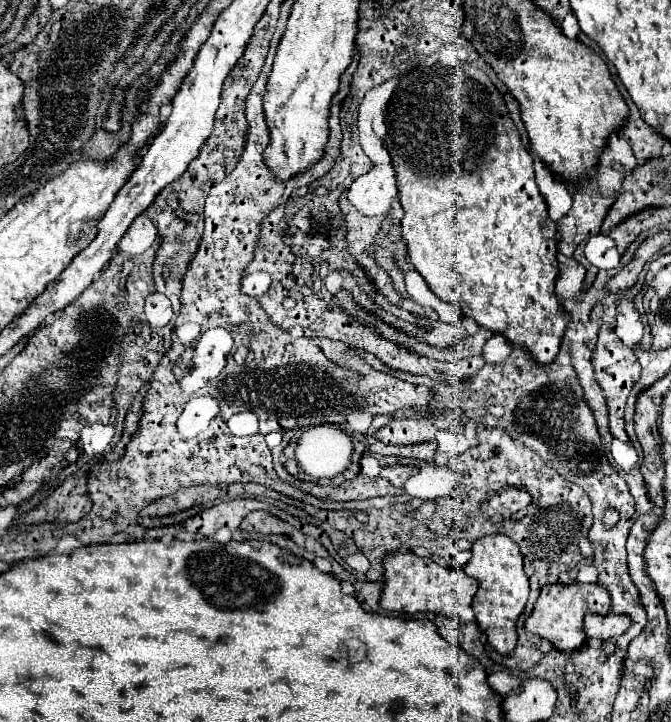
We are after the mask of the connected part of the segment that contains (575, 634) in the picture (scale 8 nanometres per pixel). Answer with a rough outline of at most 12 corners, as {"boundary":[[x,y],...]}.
{"boundary":[[550,584],[526,628],[570,652],[584,616],[610,612],[600,584]]}

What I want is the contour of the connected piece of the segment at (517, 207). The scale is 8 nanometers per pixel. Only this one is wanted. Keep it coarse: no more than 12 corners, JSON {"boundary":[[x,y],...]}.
{"boundary":[[418,66],[386,146],[412,266],[552,362],[556,224],[478,68]]}

